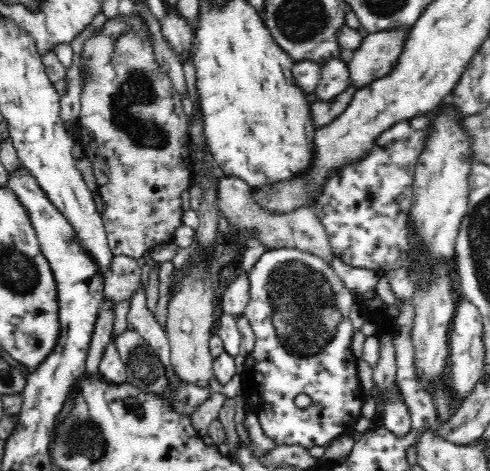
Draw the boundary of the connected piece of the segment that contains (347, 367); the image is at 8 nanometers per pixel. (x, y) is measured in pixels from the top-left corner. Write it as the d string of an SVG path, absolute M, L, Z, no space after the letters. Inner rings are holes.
M293 247L265 251L264 254L258 258L256 264L252 266L252 270L250 270L249 274L249 282L250 300L248 300L244 315L256 336L256 343L254 350L252 350L245 359L244 371L240 373L243 392L241 398L247 400L247 404L249 404L250 408L253 408L253 412L256 413L263 431L270 438L275 438L278 445L301 444L306 448L312 448L313 446L325 446L341 435L350 434L353 430L353 426L361 418L360 410L362 410L365 396L360 387L360 378L358 378L358 368L356 367L358 366L359 359L354 356L354 352L352 352L352 348L350 348L350 346L352 346L352 336L354 336L355 331L350 321L350 308L352 308L352 304L355 303L354 294L344 285L344 282L336 275L330 263L324 260L322 256L312 255L312 253ZM298 394L308 394L308 396L310 396L311 403L308 407L300 409L294 404L294 398L296 398Z

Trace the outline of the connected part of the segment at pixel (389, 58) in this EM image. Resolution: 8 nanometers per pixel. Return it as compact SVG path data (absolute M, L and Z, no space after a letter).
M382 31L363 38L352 59L347 62L352 87L367 87L376 79L390 74L403 50L404 31Z

